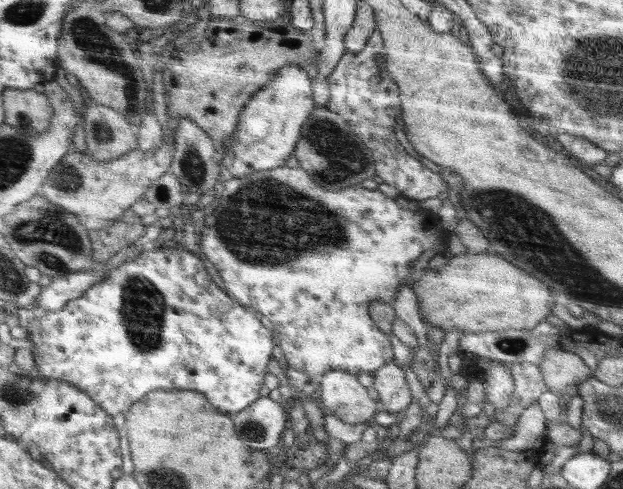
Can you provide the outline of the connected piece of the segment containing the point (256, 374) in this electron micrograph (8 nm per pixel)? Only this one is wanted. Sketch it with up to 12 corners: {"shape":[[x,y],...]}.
{"shape":[[191,251],[16,313],[40,376],[125,415],[253,404],[272,330]]}

